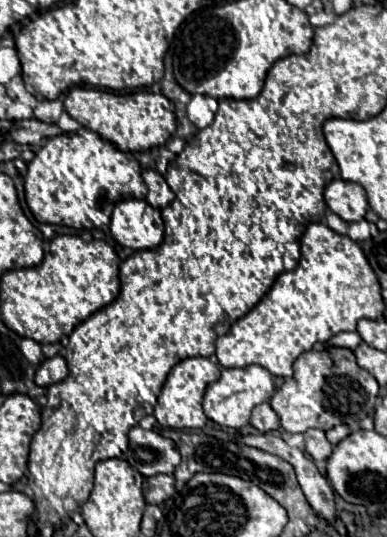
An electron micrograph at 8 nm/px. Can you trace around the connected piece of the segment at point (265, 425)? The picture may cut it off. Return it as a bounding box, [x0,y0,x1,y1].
[249,404,279,432]

